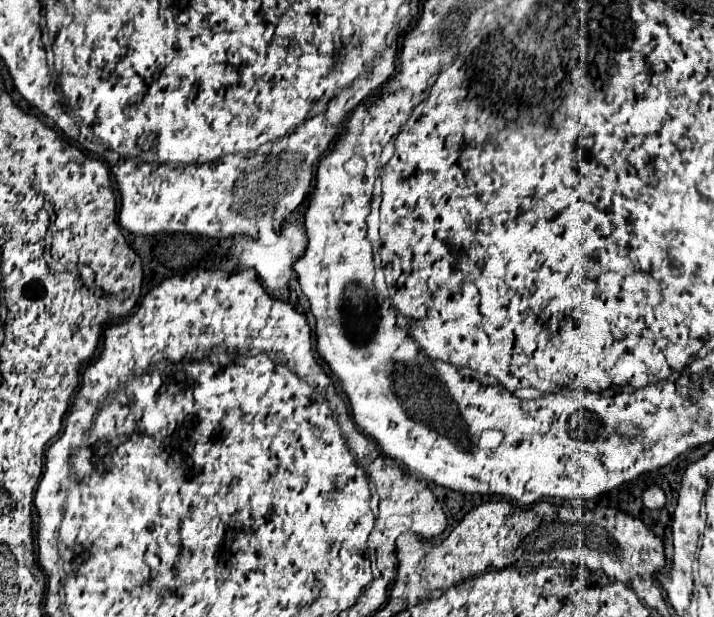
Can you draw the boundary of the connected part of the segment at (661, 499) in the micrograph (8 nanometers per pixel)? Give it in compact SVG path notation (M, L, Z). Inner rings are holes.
M648 487L644 493L642 493L642 503L648 507L648 509L660 509L664 503L666 503L666 497L662 493L660 487Z

